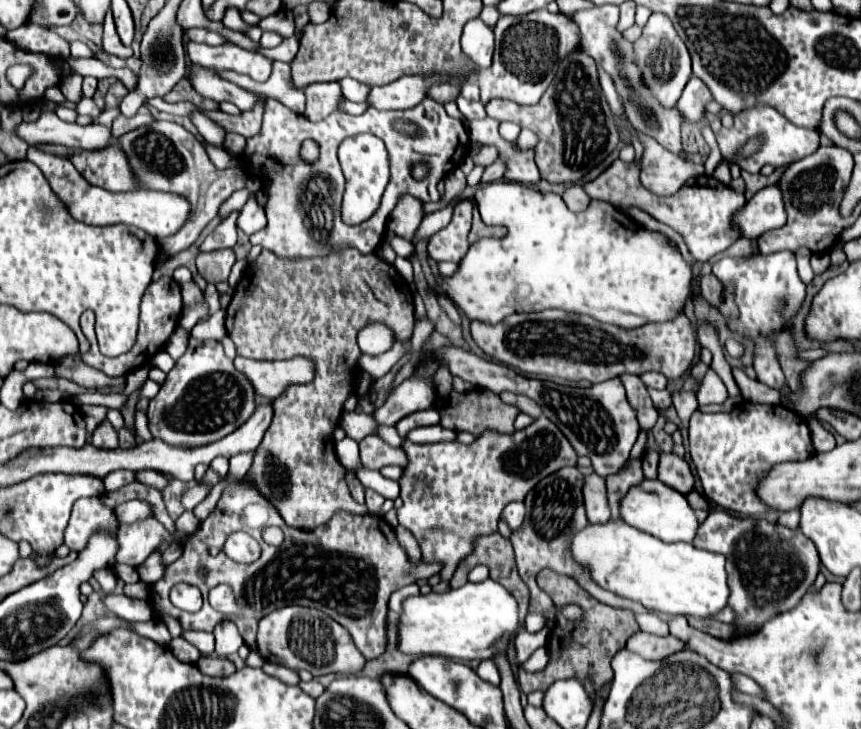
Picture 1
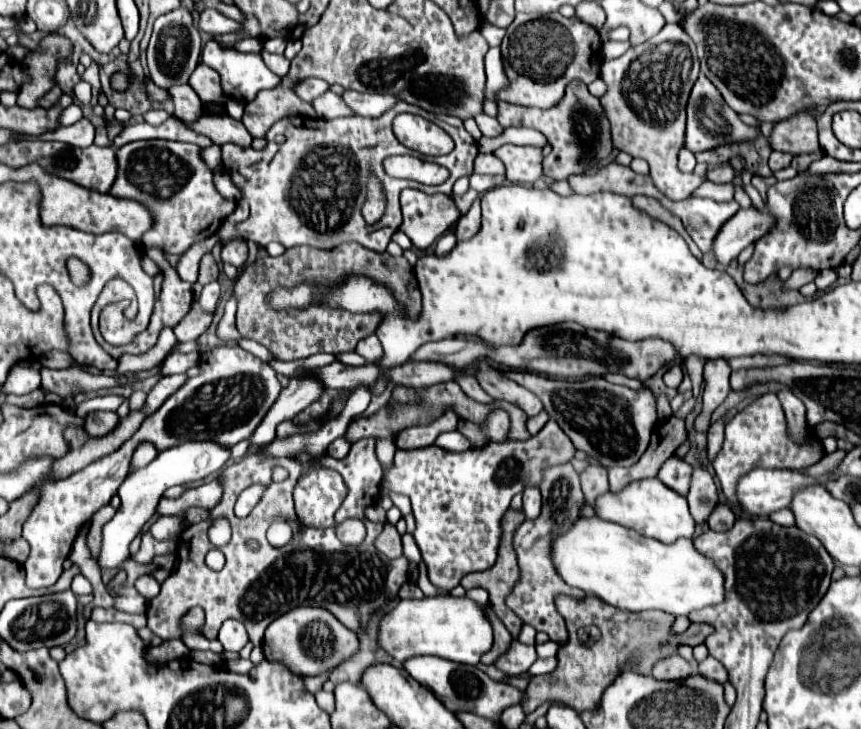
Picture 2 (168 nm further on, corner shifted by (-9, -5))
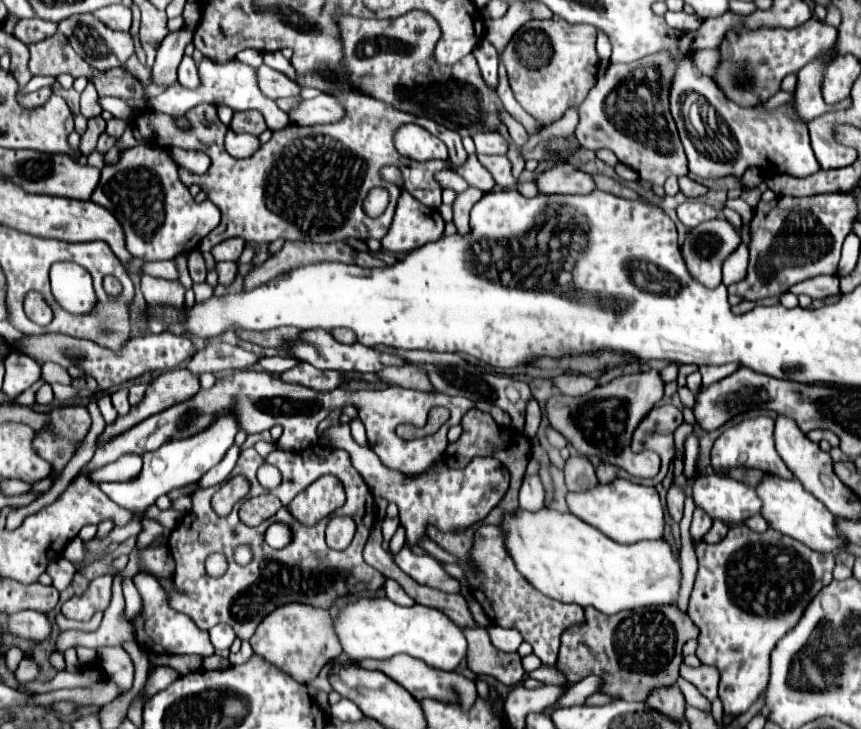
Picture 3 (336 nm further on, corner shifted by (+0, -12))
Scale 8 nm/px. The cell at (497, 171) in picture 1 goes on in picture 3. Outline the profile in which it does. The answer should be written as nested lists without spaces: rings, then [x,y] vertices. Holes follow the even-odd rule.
[[[438,172],[435,174],[436,180],[443,184],[443,188],[453,188],[455,192],[465,192],[469,188],[469,184],[459,176],[459,174],[451,174],[451,172]]]

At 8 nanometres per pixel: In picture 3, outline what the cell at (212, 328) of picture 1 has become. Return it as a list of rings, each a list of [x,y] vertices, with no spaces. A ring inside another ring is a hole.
[[[277,354],[277,356],[271,356],[271,358],[259,358],[259,362],[257,362],[263,370],[267,370],[269,374],[275,374],[275,376],[279,376],[279,374],[283,374],[285,370],[289,370],[289,368],[295,368],[297,364],[299,364],[299,360],[295,360],[293,356],[285,356],[285,354]]]

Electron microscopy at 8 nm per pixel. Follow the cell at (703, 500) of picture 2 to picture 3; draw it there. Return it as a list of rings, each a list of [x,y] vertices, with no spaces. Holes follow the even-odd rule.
[[[695,508],[695,512],[693,512],[693,522],[691,522],[691,536],[693,536],[695,540],[701,540],[703,534],[711,528],[711,524],[713,524],[713,518],[709,518],[709,514],[703,512],[701,508]]]

